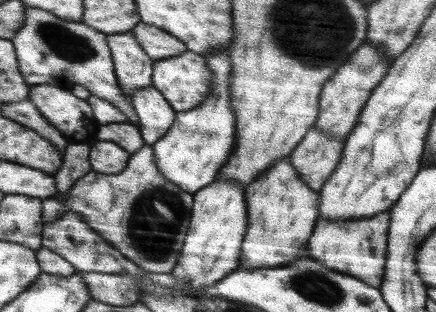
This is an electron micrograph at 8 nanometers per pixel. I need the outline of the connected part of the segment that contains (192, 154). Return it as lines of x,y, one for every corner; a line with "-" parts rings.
229,50
208,52
203,56
208,61
208,67
212,69
212,93
204,98
204,102
189,111
176,112
171,130
151,146
155,149
156,166
163,175
192,195
216,181
237,143
236,116
230,106
232,64

